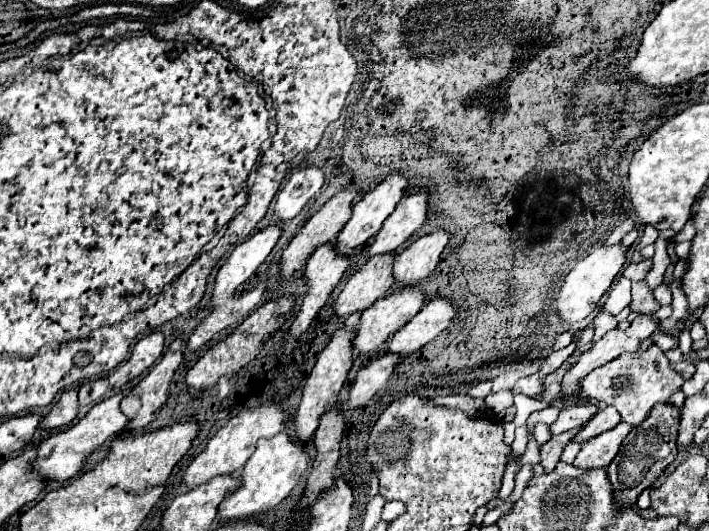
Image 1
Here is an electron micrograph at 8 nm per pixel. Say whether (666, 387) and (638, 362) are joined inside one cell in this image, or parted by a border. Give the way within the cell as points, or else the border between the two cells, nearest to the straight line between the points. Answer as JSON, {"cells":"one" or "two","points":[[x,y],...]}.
{"cells":"one","points":[[664,395],[639,379]]}

